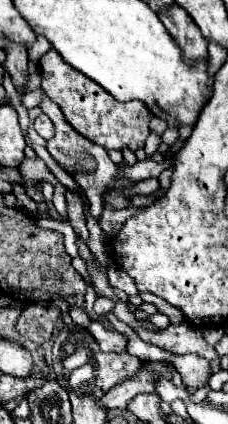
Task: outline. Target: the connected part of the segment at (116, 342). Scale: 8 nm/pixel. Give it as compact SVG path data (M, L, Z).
M91 322L91 334L99 342L99 346L103 346L103 350L123 352L127 348L127 338L117 330L105 328L101 322Z

